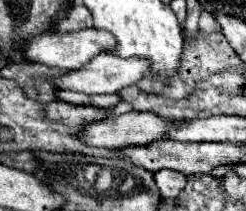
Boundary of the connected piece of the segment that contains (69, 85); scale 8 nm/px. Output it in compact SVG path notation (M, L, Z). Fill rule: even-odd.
M100 53L88 65L78 71L72 71L64 77L54 79L60 89L80 91L86 95L94 93L116 93L128 85L136 85L146 73L150 65L136 59L122 59L112 53Z

